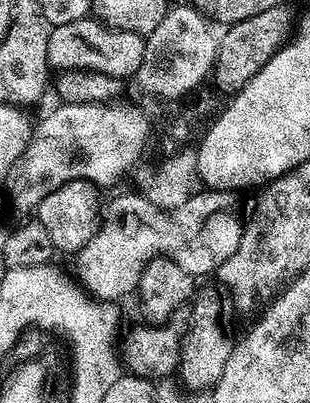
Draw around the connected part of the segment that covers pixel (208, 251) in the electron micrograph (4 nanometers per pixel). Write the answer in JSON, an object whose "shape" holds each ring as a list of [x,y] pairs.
{"shape":[[[137,190],[122,192],[109,201],[105,201],[102,209],[102,222],[98,225],[98,232],[88,242],[88,246],[81,248],[76,254],[78,260],[78,276],[82,279],[81,287],[91,297],[102,302],[122,302],[126,295],[133,293],[138,287],[138,279],[144,266],[154,256],[167,256],[180,266],[188,275],[201,278],[217,273],[218,268],[236,254],[236,246],[240,246],[240,234],[244,223],[243,217],[238,217],[238,199],[233,192],[216,192],[201,190],[190,198],[182,208],[166,211],[160,206],[154,206]]]}

